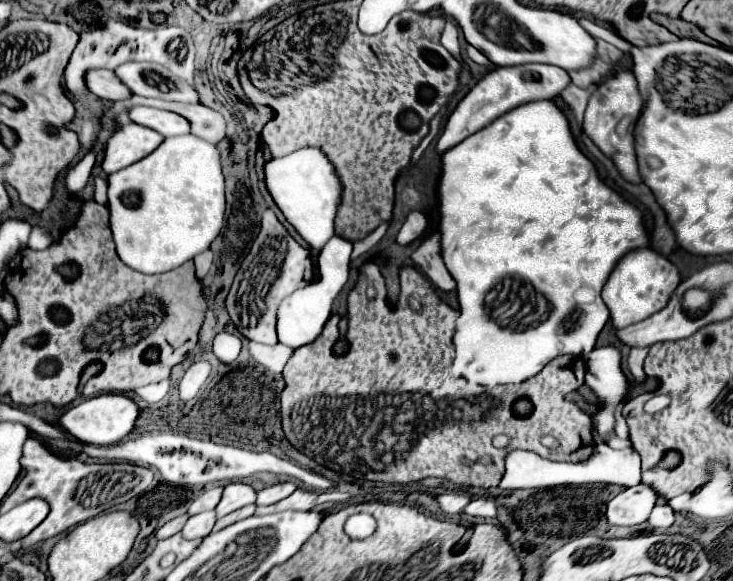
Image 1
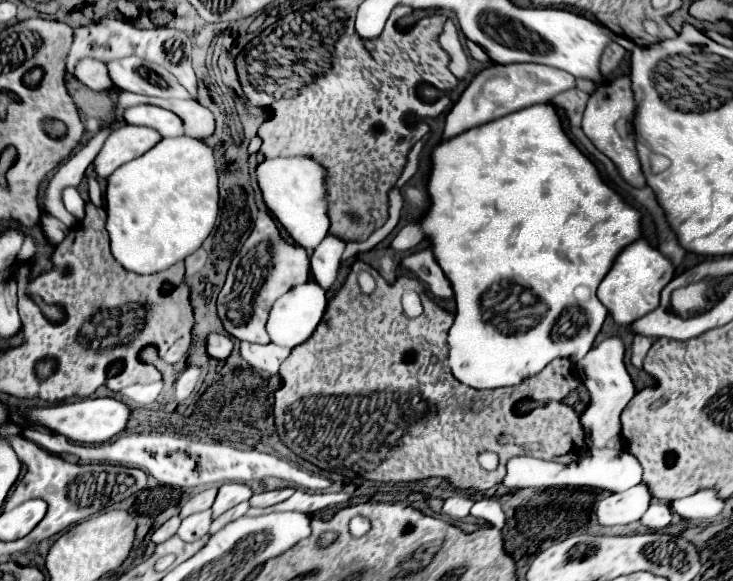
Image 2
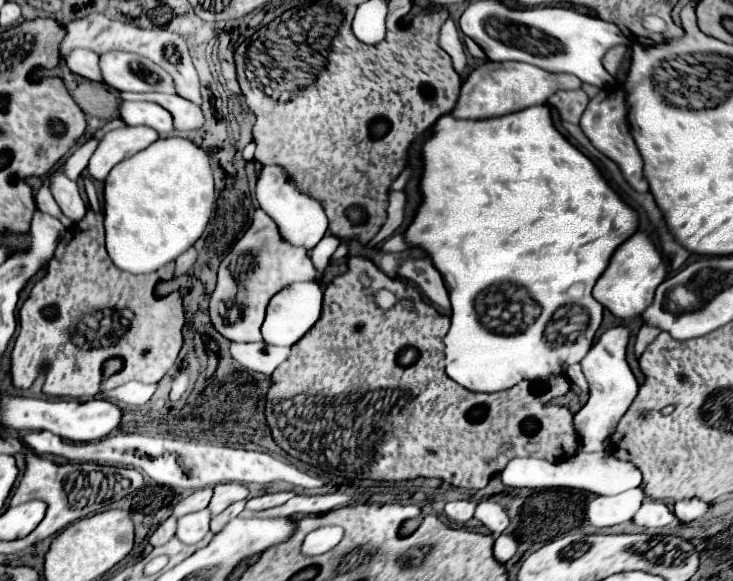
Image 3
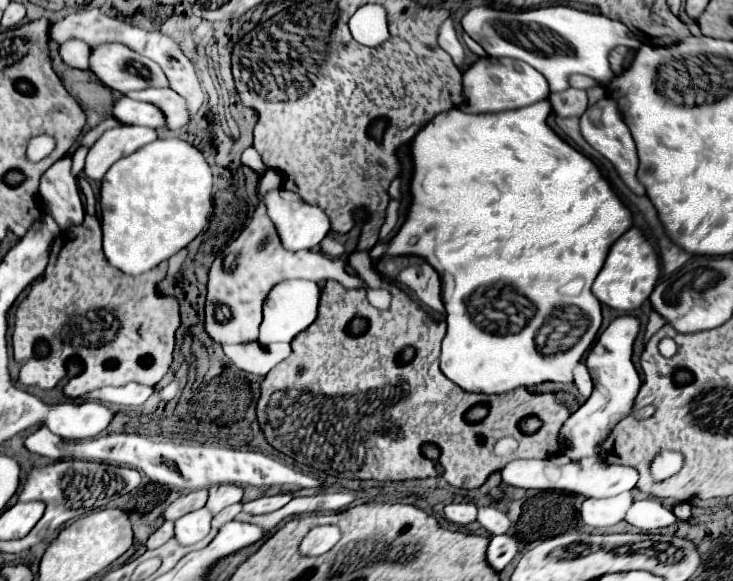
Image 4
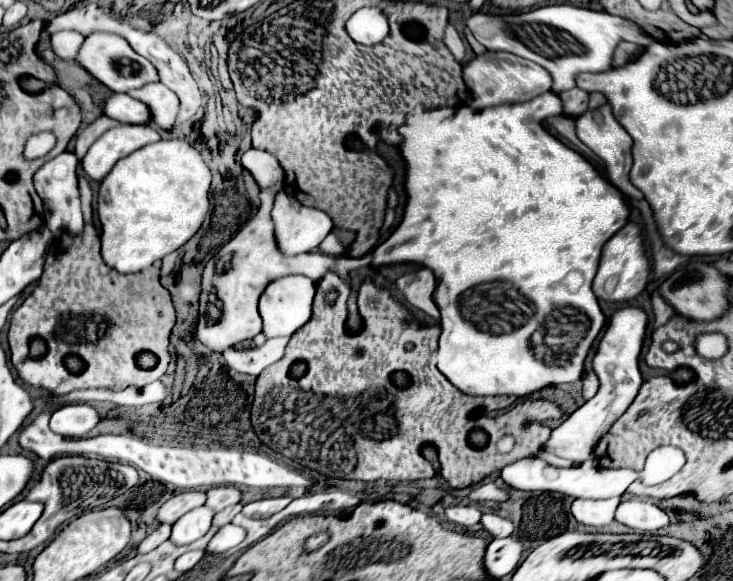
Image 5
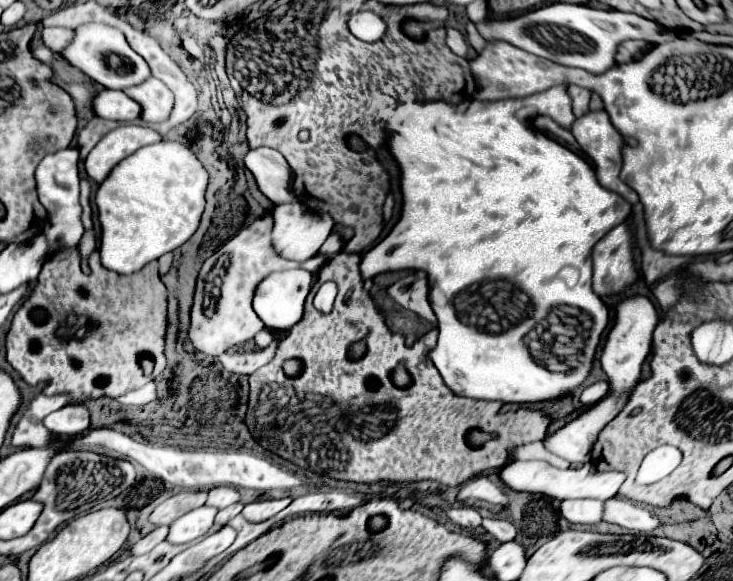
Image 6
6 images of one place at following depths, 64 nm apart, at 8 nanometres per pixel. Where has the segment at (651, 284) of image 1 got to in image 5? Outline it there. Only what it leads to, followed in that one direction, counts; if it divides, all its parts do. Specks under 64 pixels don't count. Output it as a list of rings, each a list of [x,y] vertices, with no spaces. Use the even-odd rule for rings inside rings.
[[[630,222],[604,244],[592,290],[600,300],[628,304],[646,290],[646,286],[650,284],[650,278],[652,278],[652,260],[646,256],[646,248],[642,244],[638,226]]]

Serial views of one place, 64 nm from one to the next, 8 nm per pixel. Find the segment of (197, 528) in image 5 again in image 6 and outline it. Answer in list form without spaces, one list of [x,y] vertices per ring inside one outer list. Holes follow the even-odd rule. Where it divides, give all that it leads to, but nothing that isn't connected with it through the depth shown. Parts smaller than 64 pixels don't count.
[[[200,506],[196,510],[180,516],[170,526],[168,542],[172,542],[172,544],[188,544],[188,542],[204,536],[210,530],[210,526],[214,524],[216,512],[218,512],[216,508]]]

